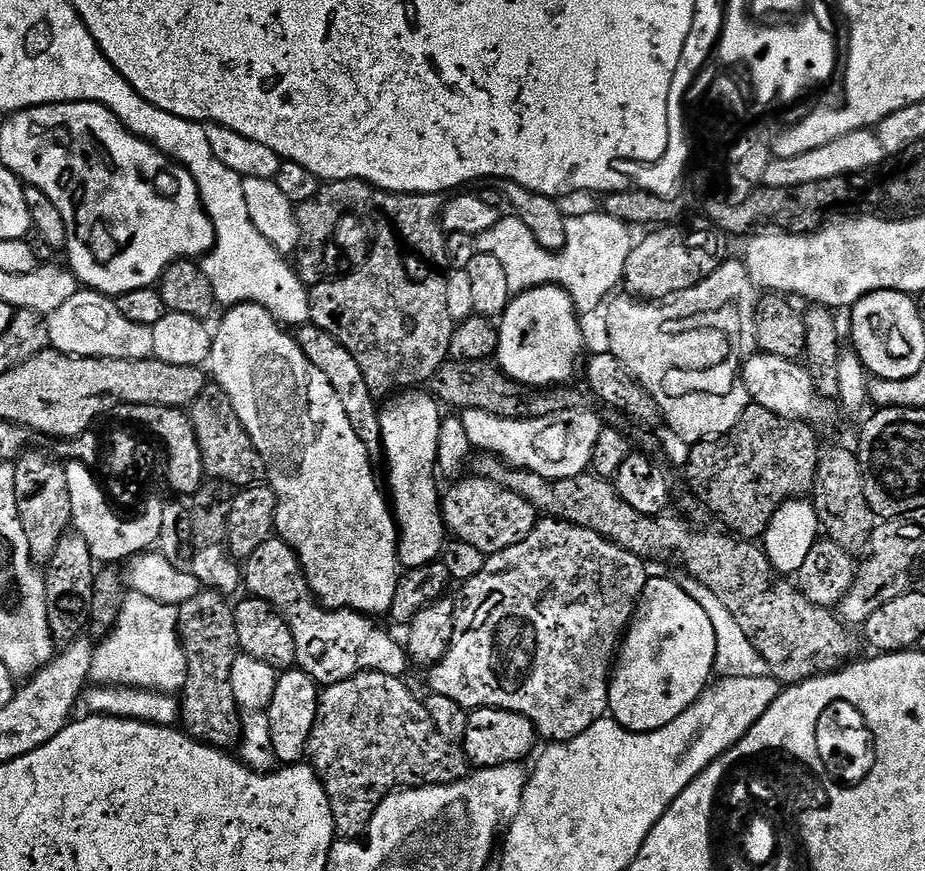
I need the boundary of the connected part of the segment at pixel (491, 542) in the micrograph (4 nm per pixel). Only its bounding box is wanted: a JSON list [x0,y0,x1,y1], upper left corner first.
[442,479,538,554]

